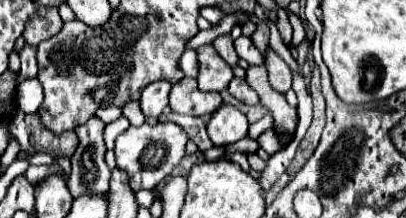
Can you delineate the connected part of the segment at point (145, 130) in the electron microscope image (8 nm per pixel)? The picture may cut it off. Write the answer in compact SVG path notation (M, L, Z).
M156 123L156 125L140 125L128 127L116 139L116 163L130 175L130 187L134 191L154 189L160 181L168 179L172 169L184 157L184 147L188 143L188 135L176 123Z

